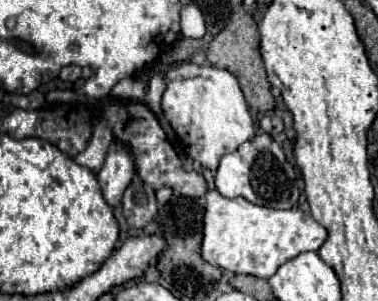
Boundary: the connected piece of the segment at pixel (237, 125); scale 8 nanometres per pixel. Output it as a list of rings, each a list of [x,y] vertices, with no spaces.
[[[190,61],[176,65],[164,73],[168,89],[162,95],[162,111],[176,135],[182,139],[188,157],[216,173],[222,155],[232,153],[242,143],[256,137],[256,125],[244,101],[238,79],[218,67],[194,65]]]

